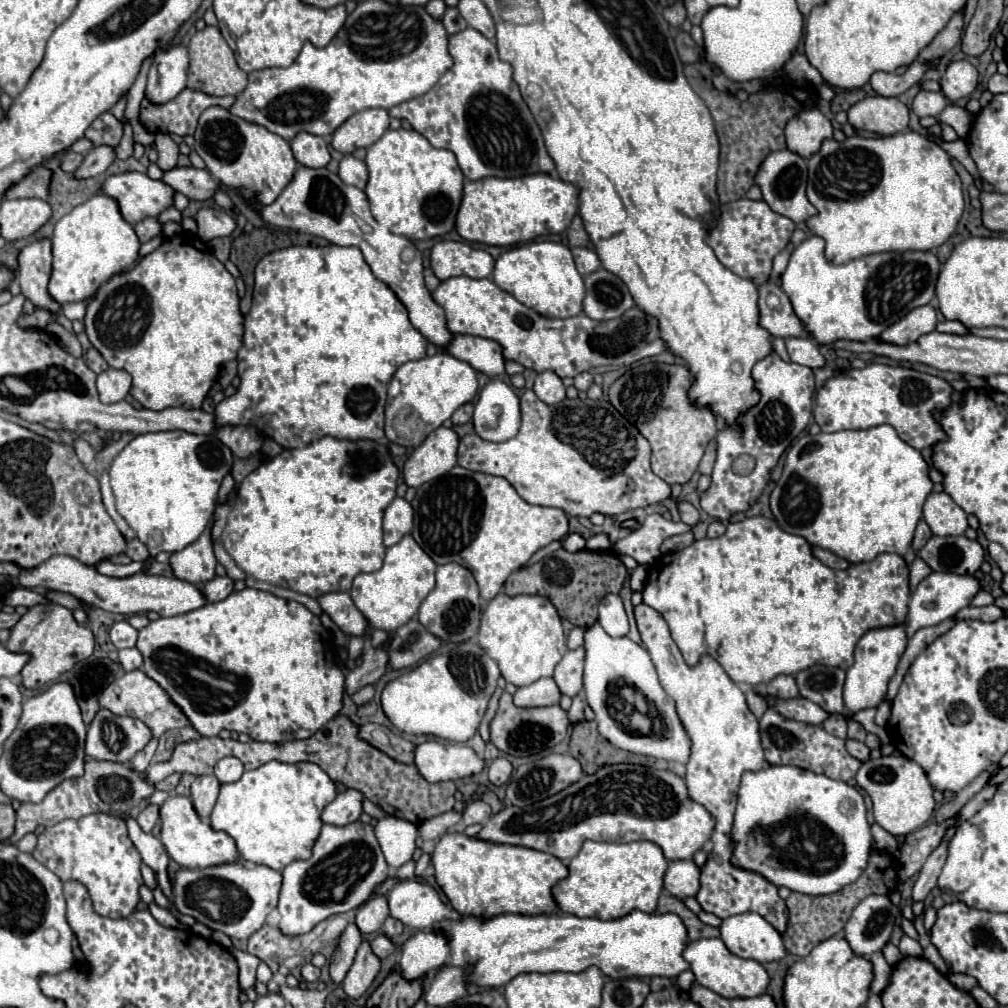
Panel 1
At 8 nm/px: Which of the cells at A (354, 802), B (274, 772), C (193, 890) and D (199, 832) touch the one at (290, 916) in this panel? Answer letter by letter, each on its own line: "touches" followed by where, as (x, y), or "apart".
A: touches (340, 825)
B: touches (311, 850)
C: touches (280, 890)
D: apart

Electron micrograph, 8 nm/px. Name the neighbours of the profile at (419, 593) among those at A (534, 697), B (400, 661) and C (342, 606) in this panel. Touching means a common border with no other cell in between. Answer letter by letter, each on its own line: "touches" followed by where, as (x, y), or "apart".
A: apart
B: touches (395, 629)
C: touches (358, 609)

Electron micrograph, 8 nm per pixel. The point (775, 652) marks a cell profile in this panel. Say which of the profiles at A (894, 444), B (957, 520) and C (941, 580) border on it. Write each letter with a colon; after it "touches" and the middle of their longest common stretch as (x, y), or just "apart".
A: touches (792, 533)
B: apart
C: touches (908, 609)

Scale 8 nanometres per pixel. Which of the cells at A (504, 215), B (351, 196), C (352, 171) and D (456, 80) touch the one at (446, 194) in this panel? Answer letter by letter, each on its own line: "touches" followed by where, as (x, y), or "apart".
A: touches (459, 205)
B: touches (381, 223)
C: touches (368, 173)
D: touches (443, 148)

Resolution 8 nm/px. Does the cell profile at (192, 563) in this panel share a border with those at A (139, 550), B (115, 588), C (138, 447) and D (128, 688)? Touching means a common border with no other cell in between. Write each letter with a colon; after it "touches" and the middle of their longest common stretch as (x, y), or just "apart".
A: apart
B: touches (185, 581)
C: touches (192, 542)
D: apart

